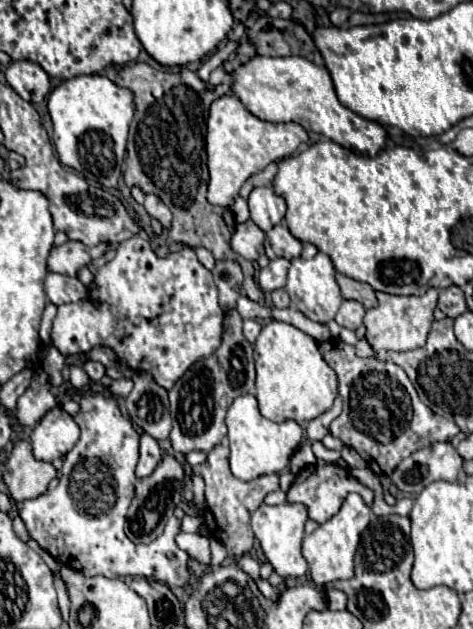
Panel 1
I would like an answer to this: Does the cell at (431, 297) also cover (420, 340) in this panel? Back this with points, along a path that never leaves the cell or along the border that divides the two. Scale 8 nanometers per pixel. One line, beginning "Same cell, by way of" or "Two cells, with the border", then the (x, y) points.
Same cell, by way of (422, 319)

